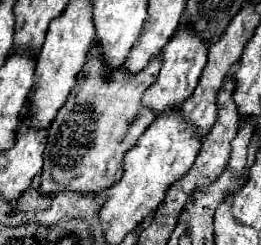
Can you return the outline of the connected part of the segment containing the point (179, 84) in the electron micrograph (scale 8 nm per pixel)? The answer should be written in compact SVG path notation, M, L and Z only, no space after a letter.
M178 29L178 33L172 37L172 41L168 41L168 45L162 51L164 61L160 67L160 75L158 75L156 83L152 83L150 89L146 89L146 93L142 97L142 105L152 109L156 117L166 111L180 109L182 103L192 95L192 91L198 85L200 73L206 65L206 53L208 53L208 45L204 45L202 41L196 41L196 37L188 37L188 33L184 33L184 29Z

